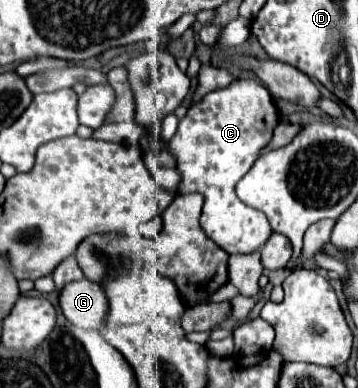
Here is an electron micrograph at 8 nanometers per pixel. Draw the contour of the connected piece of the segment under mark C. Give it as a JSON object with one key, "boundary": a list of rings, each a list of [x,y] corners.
{"boundary":[[[236,79],[224,89],[206,93],[202,101],[192,105],[180,121],[178,133],[168,141],[170,151],[178,159],[182,183],[180,179],[156,179],[156,183],[174,195],[178,193],[178,185],[180,193],[200,191],[206,197],[200,227],[206,237],[220,245],[228,255],[254,253],[272,233],[264,213],[244,205],[236,197],[234,187],[254,165],[260,149],[264,149],[272,139],[278,119],[278,109],[264,85],[256,79]]]}

